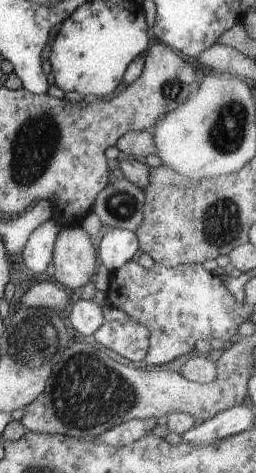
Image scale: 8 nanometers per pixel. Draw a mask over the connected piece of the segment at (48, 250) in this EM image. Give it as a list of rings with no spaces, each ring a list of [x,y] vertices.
[[[53,217],[45,220],[29,234],[19,257],[23,258],[25,265],[34,273],[51,270],[49,263],[52,263],[54,243],[59,232],[60,225]]]

